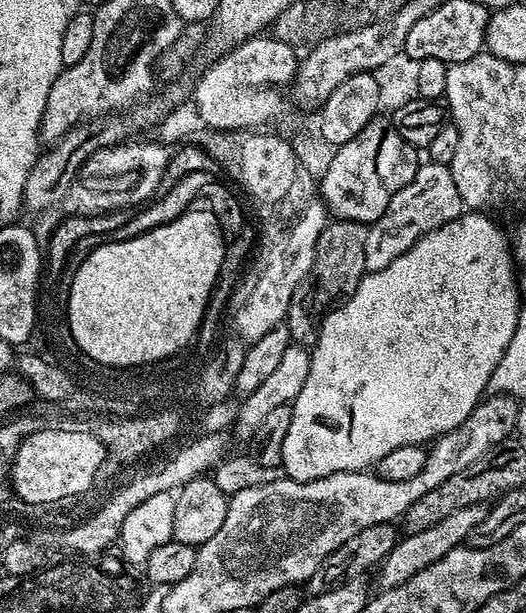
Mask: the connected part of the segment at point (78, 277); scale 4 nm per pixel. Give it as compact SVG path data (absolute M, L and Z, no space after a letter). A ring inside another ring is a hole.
M190 210L184 212L178 220L173 220L169 224L164 224L158 228L152 228L149 232L144 232L141 236L136 236L130 240L120 240L114 244L104 244L99 246L91 253L83 262L83 266L79 266L72 273L73 280L69 284L70 300L69 300L69 322L71 334L74 335L75 342L83 350L92 352L92 357L97 366L110 368L136 368L142 366L147 360L153 360L154 356L160 356L168 359L175 353L180 353L182 348L180 344L185 344L194 339L198 335L203 321L207 316L210 297L214 294L214 288L218 285L218 276L220 274L220 266L223 262L227 241L221 235L219 222L211 211Z

